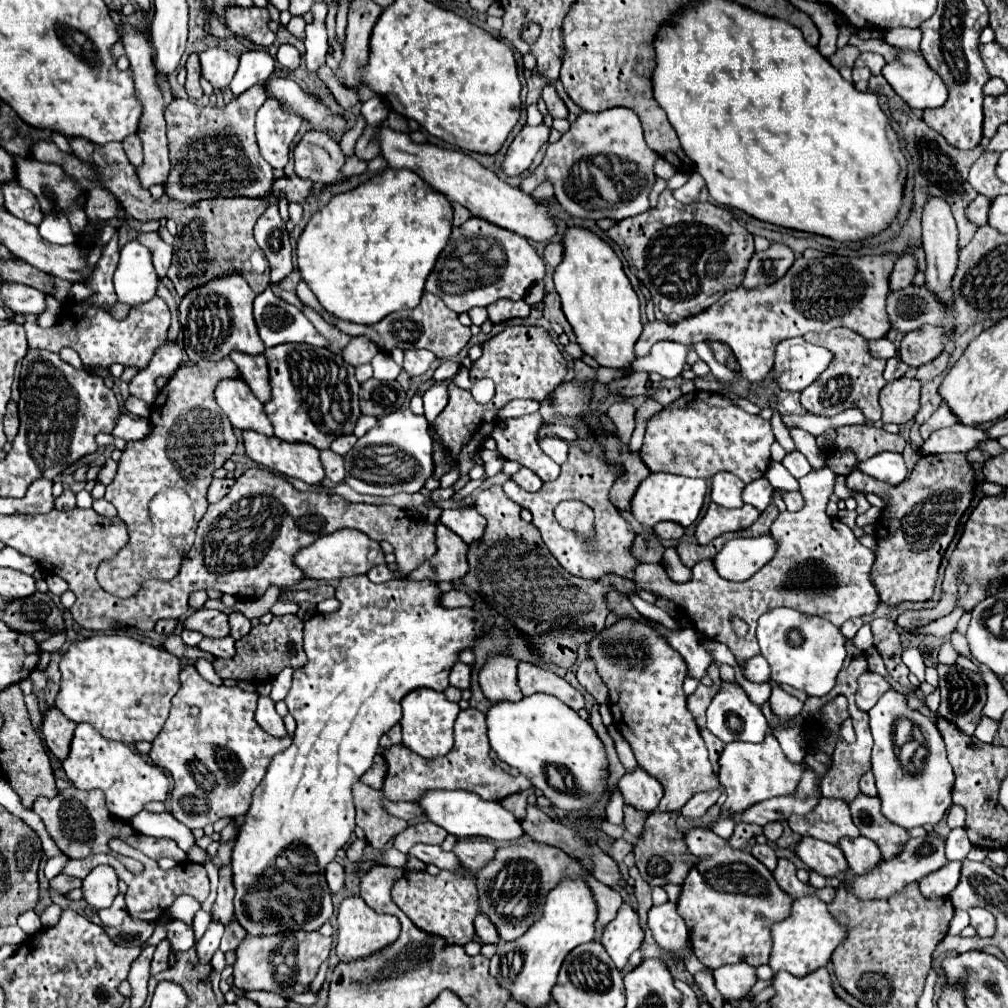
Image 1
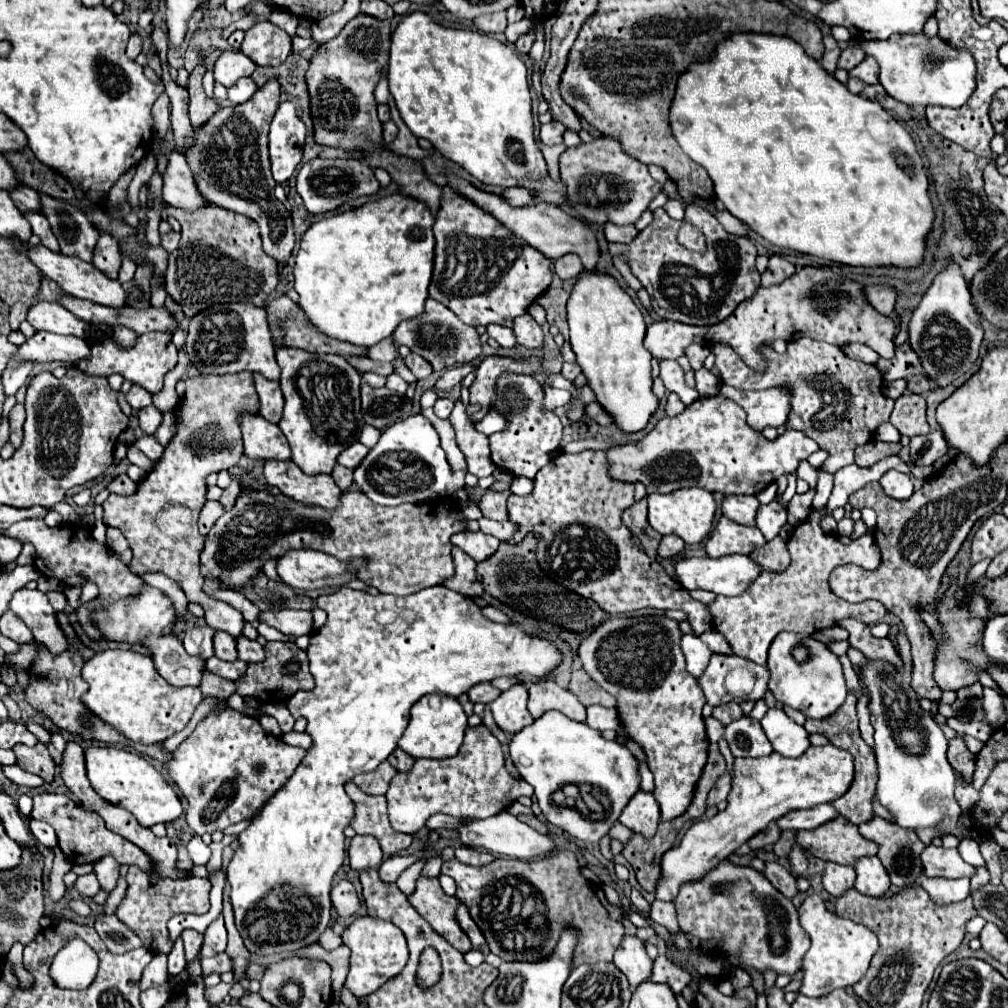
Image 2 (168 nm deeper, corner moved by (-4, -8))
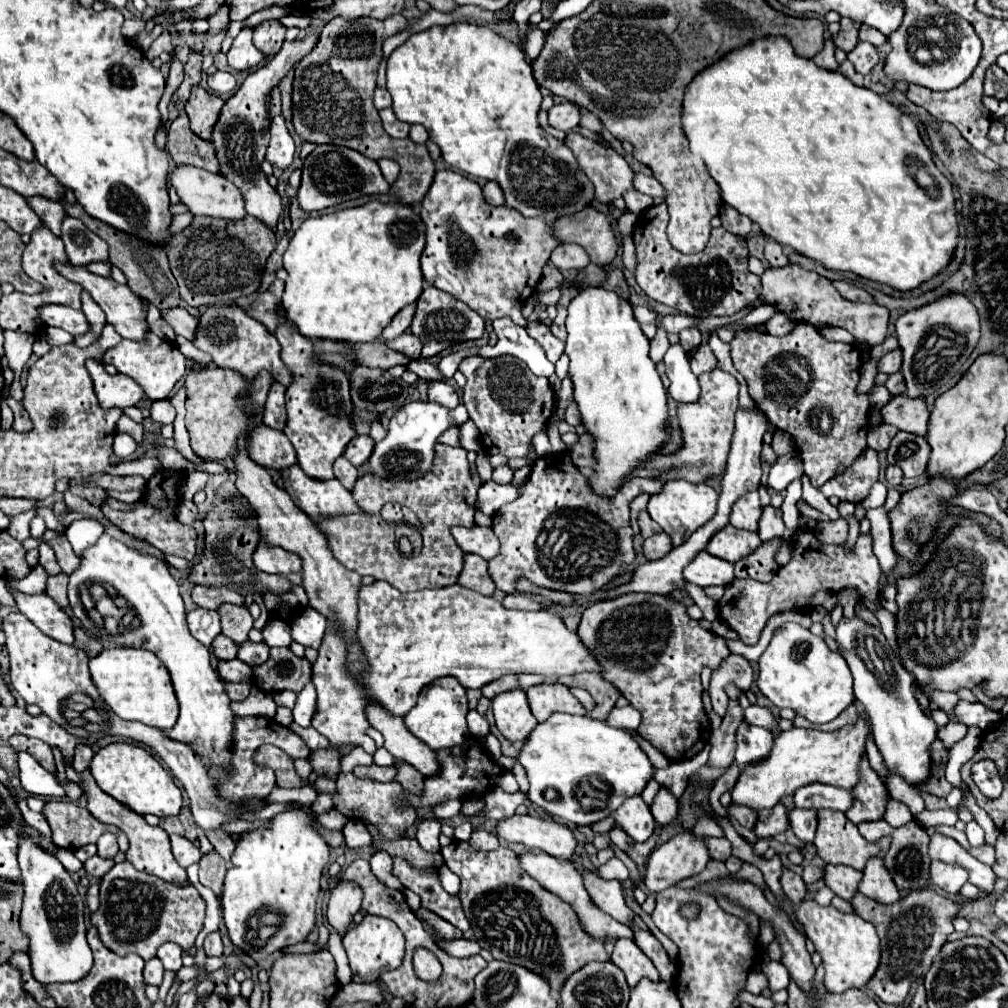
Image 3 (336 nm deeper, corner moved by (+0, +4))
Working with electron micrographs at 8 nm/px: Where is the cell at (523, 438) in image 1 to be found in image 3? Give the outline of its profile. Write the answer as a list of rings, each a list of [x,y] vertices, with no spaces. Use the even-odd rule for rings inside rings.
[[[467,356],[459,362],[459,372],[467,376],[465,408],[481,432],[481,442],[485,446],[485,452],[503,454],[507,458],[513,456],[527,458],[535,450],[533,436],[545,428],[547,420],[553,414],[555,398],[547,378],[535,376],[525,362],[513,356],[499,356],[499,358]]]

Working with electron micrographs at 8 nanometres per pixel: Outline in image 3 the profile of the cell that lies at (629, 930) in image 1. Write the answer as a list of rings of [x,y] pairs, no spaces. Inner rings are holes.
[[[629,938],[617,940],[611,954],[611,962],[623,970],[631,988],[635,988],[641,978],[659,980],[659,972],[653,966],[653,962],[649,962],[649,958],[645,958],[645,954],[641,954],[641,950],[637,950],[637,944]]]

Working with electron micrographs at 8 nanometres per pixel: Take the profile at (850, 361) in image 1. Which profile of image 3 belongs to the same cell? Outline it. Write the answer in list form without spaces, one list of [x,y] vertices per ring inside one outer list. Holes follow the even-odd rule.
[[[797,324],[787,336],[775,338],[761,330],[741,330],[729,342],[733,366],[747,380],[753,402],[767,414],[771,424],[783,432],[795,436],[799,456],[805,466],[805,474],[811,484],[819,488],[823,482],[835,476],[839,464],[851,466],[867,448],[867,430],[871,402],[869,396],[857,394],[861,374],[861,352],[857,346],[827,342],[819,330],[811,324]]]

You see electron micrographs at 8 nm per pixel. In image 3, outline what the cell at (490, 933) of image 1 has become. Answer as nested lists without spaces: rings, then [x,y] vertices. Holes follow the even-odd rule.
[[[393,858],[393,874],[399,878],[399,882],[419,894],[423,908],[439,914],[447,922],[451,922],[459,930],[469,930],[469,920],[465,918],[461,910],[461,900],[457,896],[451,896],[443,890],[437,878],[437,870],[417,870],[409,866],[401,858]]]

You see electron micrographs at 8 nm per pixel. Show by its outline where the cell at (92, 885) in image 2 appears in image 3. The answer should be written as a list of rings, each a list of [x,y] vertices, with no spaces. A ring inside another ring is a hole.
[[[93,856],[93,858],[89,858],[85,864],[83,864],[83,868],[87,870],[87,874],[91,874],[93,878],[101,878],[105,872],[109,872],[111,870],[111,866],[113,866],[115,862],[113,860],[105,860],[105,858],[99,858],[99,856]]]

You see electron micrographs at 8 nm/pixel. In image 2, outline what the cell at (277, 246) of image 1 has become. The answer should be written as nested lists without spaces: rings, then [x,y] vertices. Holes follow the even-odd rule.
[[[269,78],[265,86],[261,86],[247,102],[231,108],[219,108],[201,130],[195,130],[197,142],[193,150],[185,154],[185,158],[195,174],[195,182],[197,188],[201,188],[201,194],[205,194],[205,198],[209,198],[209,202],[215,206],[253,218],[261,228],[263,250],[283,264],[291,256],[295,236],[289,210],[273,196],[275,182],[269,170],[267,152],[269,124],[277,112],[279,96],[279,80]]]

